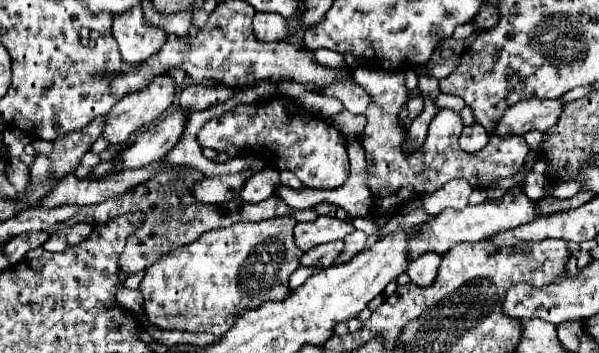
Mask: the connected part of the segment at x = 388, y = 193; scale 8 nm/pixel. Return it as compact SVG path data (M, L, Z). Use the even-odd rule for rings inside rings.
M361 67L353 71L353 79L373 97L373 103L365 113L367 127L361 133L361 145L367 155L369 187L381 211L401 209L413 197L437 191L443 183L451 179L467 179L475 187L477 181L493 183L505 177L513 177L521 171L523 163L527 161L529 147L523 137L502 138L492 135L480 151L472 154L463 153L459 147L463 121L461 115L453 109L441 109L429 125L425 145L419 151L407 155L403 151L405 131L399 129L397 123L399 107L407 101L403 71L379 71L375 67Z

